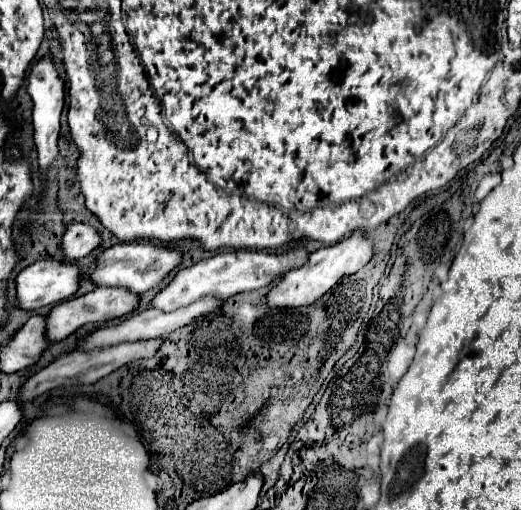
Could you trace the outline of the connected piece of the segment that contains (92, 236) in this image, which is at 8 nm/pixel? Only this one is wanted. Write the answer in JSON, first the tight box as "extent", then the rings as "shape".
{"extent":[60,223,100,261],"shape":[[[84,223],[68,225],[62,239],[60,239],[60,251],[68,261],[78,261],[86,255],[90,255],[100,245],[100,235],[94,227]]]}

